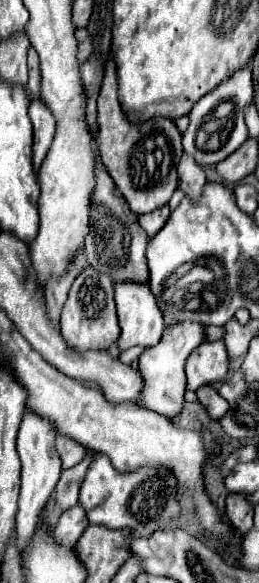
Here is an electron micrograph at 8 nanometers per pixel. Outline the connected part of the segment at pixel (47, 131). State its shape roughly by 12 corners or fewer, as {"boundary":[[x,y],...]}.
{"boundary":[[30,101],[34,127],[32,165],[40,167],[52,137],[54,117]]}

